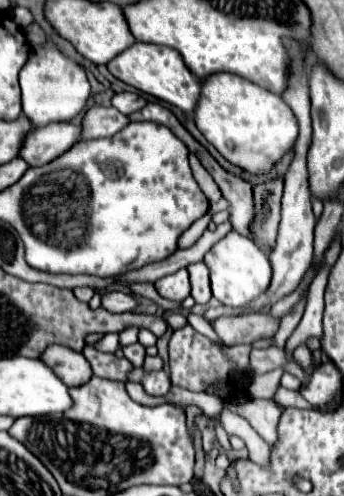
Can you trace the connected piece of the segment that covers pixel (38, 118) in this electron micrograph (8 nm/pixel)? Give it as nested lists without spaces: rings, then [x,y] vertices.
[[[53,45],[35,47],[31,51],[27,65],[19,73],[19,83],[23,93],[23,113],[33,125],[73,119],[85,107],[85,101],[91,93],[85,71],[77,63],[61,55]]]

